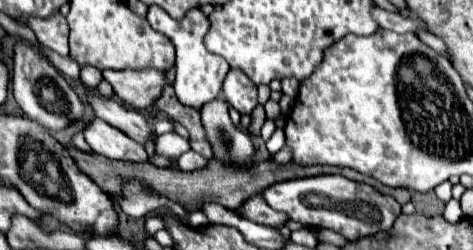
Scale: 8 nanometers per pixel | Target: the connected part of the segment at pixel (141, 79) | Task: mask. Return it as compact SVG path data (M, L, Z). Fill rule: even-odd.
M105 69L103 79L111 83L115 95L123 103L139 111L151 107L153 99L157 99L157 95L161 95L161 89L165 87L165 73L157 69L145 69L145 71Z

